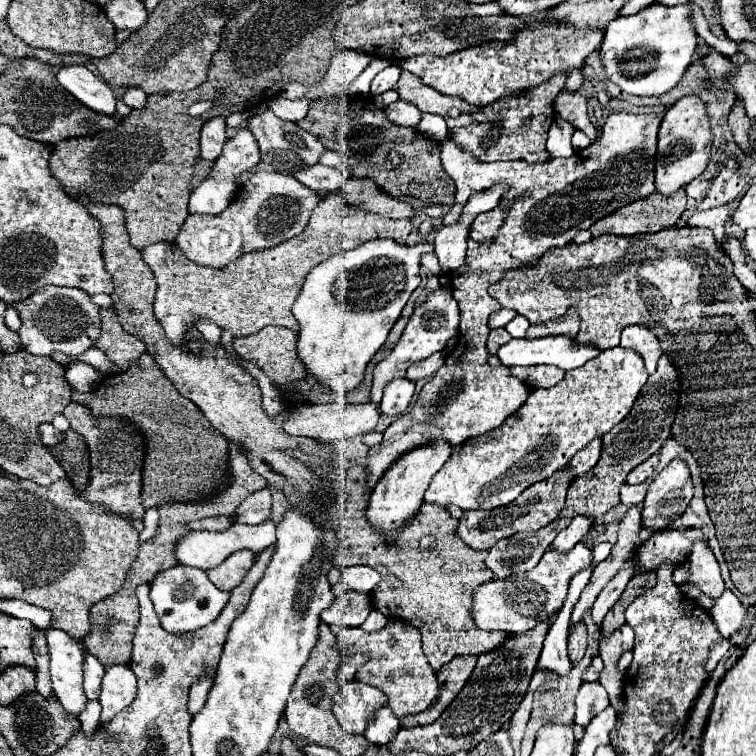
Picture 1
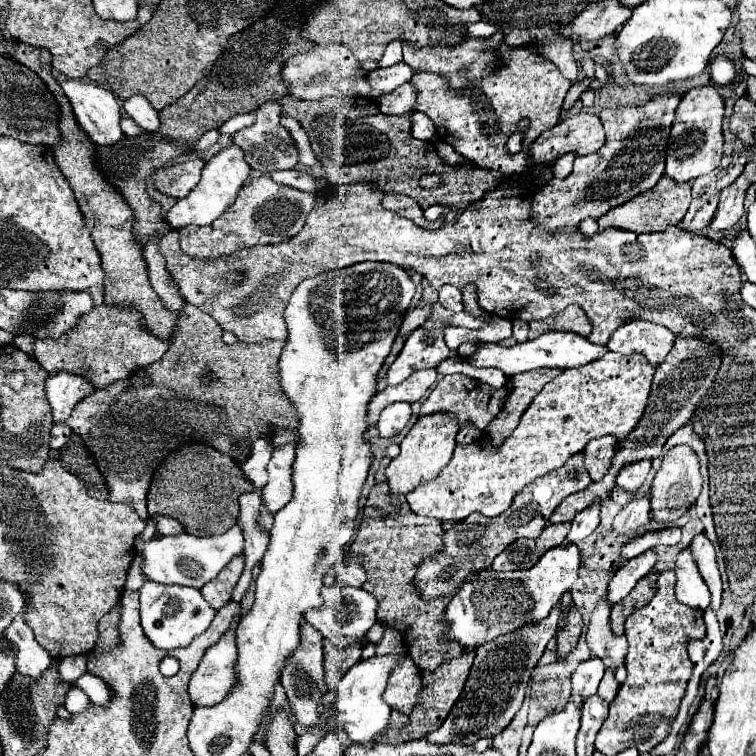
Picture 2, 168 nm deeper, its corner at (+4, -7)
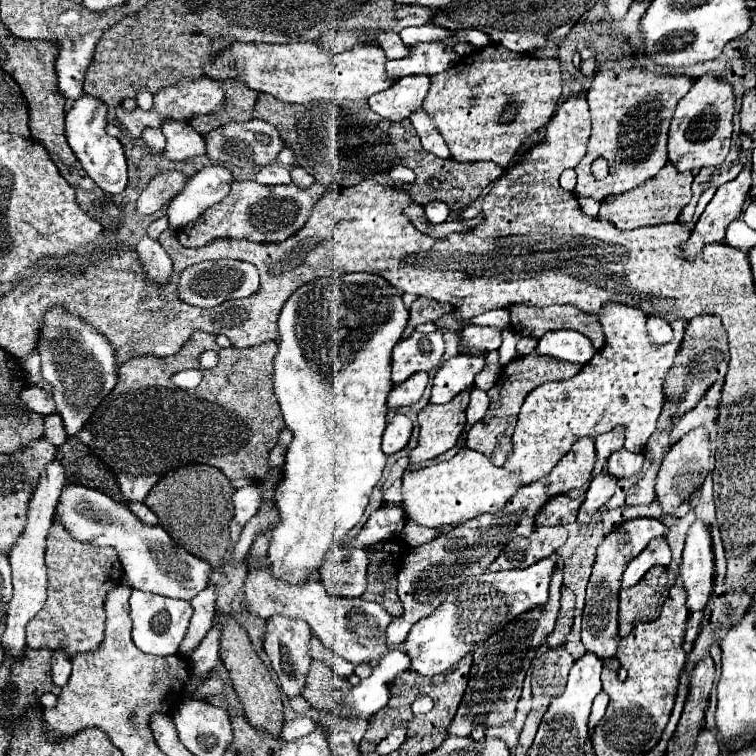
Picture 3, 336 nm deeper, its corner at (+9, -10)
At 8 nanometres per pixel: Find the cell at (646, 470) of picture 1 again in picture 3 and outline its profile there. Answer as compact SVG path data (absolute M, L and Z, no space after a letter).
M621 449L609 457L607 473L613 475L615 479L635 477L641 473L641 467L643 467L643 453L631 453L631 451Z

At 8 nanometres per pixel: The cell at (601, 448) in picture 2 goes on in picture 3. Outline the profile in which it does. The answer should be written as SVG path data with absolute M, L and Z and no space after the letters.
M611 431L611 433L605 433L601 437L595 439L595 453L597 453L597 463L595 463L595 469L589 477L589 481L597 475L603 473L607 461L609 461L609 455L619 451L623 447L623 439L621 439L621 431Z

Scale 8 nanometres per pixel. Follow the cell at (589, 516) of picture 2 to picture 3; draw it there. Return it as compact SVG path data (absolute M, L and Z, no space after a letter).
M609 473L597 477L591 481L587 493L585 493L585 501L583 505L579 507L579 513L577 513L577 523L585 529L589 525L589 521L593 519L593 515L611 499L613 491L615 491L615 479L609 477Z

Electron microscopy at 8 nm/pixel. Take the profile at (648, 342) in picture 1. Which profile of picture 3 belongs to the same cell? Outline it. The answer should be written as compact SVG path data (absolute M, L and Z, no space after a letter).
M649 317L647 319L647 335L651 337L653 343L661 345L661 343L669 343L673 339L673 329L663 319Z

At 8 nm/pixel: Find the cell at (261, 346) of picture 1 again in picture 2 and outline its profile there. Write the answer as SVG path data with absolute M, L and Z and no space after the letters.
M184 304L184 308L180 310L180 314L178 314L178 318L176 318L176 326L174 326L174 332L172 332L172 334L174 334L174 336L172 336L170 350L162 356L162 360L158 360L158 362L154 362L154 364L150 364L150 366L140 368L140 370L144 370L144 372L148 374L144 380L134 380L134 376L132 376L132 378L126 378L126 380L118 380L118 382L114 382L114 384L110 384L110 386L106 386L106 388L102 388L102 390L94 390L94 394L86 396L84 400L80 400L80 402L76 404L74 412L72 412L70 418L66 420L66 424L84 440L84 444L88 446L88 450L94 454L96 464L98 464L100 472L102 472L104 478L106 478L106 484L108 484L108 490L110 490L110 500L112 500L112 502L124 502L124 504L132 506L142 520L148 520L146 494L148 494L148 486L150 486L150 480L152 480L152 476L154 476L154 470L164 462L164 458L166 458L170 452L178 450L180 446L184 446L184 444L188 444L188 442L202 442L202 444L212 446L212 448L220 450L222 454L234 458L238 464L242 464L242 462L246 462L248 456L236 456L236 446L240 446L240 444L252 446L252 442L256 442L258 438L272 438L278 428L296 428L296 426L298 426L296 410L294 410L292 402L282 394L280 378L278 378L278 358L280 358L282 348L284 348L284 342L282 342L282 340L264 340L264 342L260 342L260 344L236 342L236 344L230 344L230 346L228 346L228 344L224 344L222 338L220 338L220 336L222 336L222 328L220 328L206 312L202 312L200 308L196 308L196 306L192 306L192 304Z

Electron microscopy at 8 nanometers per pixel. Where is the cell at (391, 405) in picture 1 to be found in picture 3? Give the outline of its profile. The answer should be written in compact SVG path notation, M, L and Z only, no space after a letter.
M395 413L391 417L391 421L387 423L385 433L383 433L383 443L381 443L383 453L393 455L399 449L403 449L407 445L407 441L409 441L411 429L413 429L413 423L409 421L409 417L403 415L403 413Z

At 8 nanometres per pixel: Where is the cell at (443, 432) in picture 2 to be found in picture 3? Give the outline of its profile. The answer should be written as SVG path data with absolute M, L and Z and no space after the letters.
M469 391L465 395L457 395L445 405L429 403L419 411L419 439L415 449L409 453L407 471L413 471L425 461L437 459L457 443L461 431L465 429L467 403Z

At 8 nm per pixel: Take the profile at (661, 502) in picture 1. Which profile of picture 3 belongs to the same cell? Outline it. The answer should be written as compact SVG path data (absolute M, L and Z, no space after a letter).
M703 429L691 431L665 453L657 479L655 479L655 495L663 507L663 513L673 515L673 511L703 485L707 471L709 471L709 455L711 455L709 439L707 439L707 431Z

